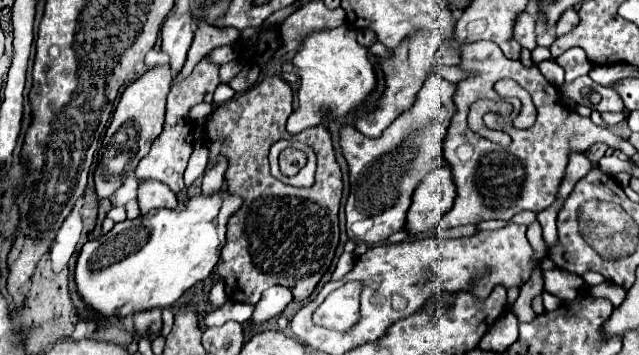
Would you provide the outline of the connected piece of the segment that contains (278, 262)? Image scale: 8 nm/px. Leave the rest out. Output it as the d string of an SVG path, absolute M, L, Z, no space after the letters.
M264 77L240 97L222 103L206 121L206 147L210 149L208 169L218 151L224 153L230 161L226 185L232 193L244 197L244 209L228 223L228 243L222 249L224 265L218 265L212 277L212 281L222 281L226 285L228 299L232 301L258 303L264 289L282 285L292 291L300 305L306 303L330 269L340 243L338 207L342 199L342 179L328 129L314 127L296 135L296 139L316 149L318 173L314 187L290 187L270 175L268 151L278 139L292 137L286 131L290 113L290 85L280 77Z

